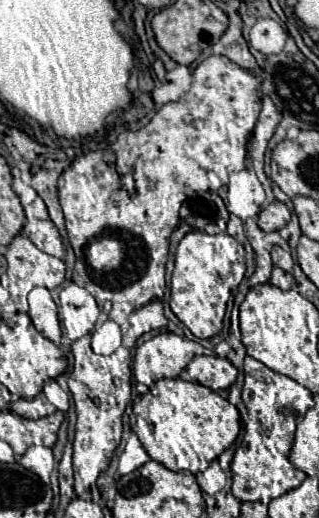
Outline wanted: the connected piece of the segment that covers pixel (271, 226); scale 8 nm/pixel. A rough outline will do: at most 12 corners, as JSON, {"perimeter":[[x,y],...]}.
{"perimeter":[[274,200],[258,214],[264,232],[282,230],[290,222],[286,204]]}

